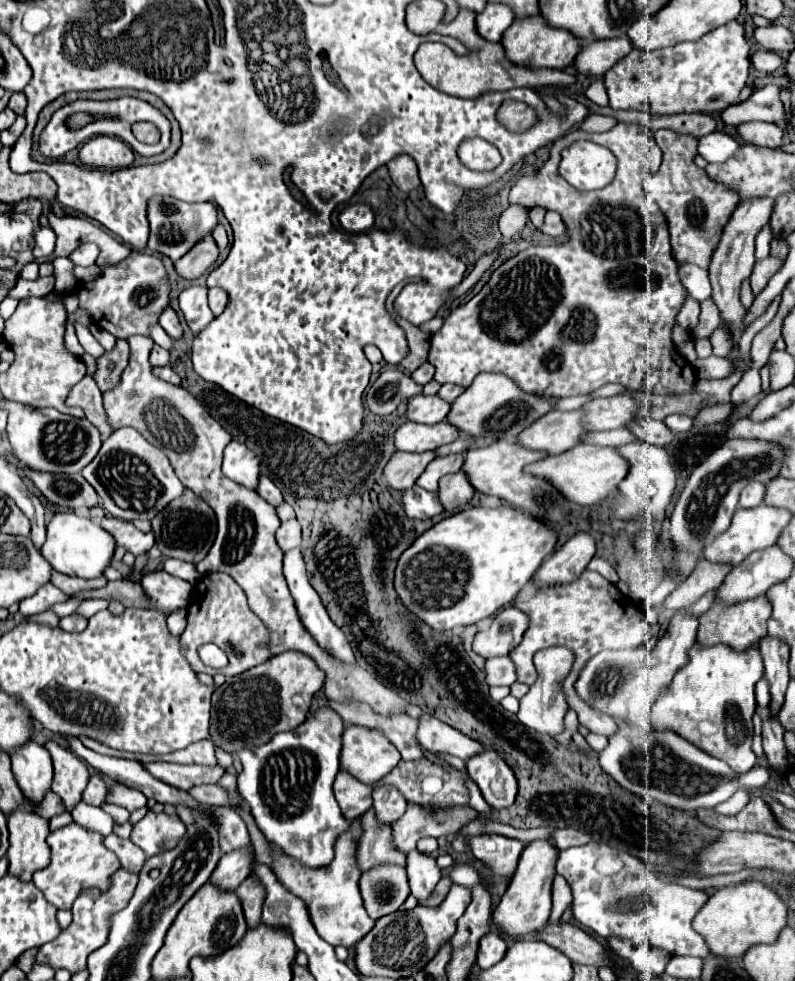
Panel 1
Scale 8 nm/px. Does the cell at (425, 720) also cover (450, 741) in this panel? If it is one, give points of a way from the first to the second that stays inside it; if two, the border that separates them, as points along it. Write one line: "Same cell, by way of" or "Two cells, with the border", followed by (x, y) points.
Same cell, by way of (437, 728)

